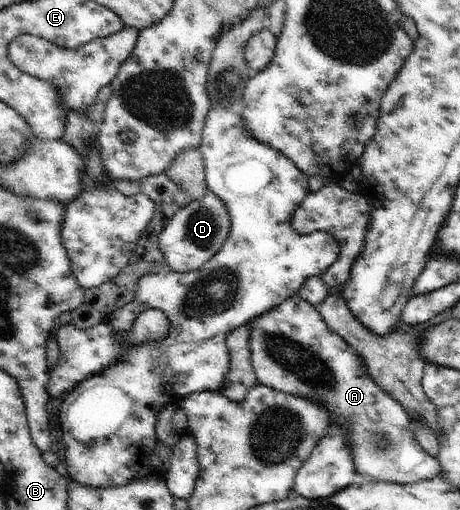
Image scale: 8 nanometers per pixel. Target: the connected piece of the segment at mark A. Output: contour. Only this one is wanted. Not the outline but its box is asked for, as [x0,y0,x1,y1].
[248,294,444,484]

